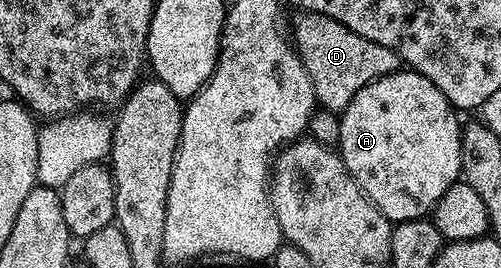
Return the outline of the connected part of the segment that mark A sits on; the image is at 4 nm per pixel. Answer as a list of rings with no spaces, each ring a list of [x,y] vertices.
[[[412,71],[388,73],[379,79],[375,79],[371,83],[367,83],[367,87],[363,87],[363,89],[351,99],[351,103],[345,108],[344,113],[340,114],[340,159],[347,167],[347,171],[355,179],[358,187],[365,192],[366,199],[370,201],[390,223],[419,221],[428,218],[433,210],[437,208],[439,199],[443,199],[443,191],[447,191],[447,187],[454,185],[461,177],[461,130],[463,125],[462,122],[457,122],[457,117],[459,117],[458,110],[454,109],[452,103],[445,98],[443,91],[439,91],[439,87],[435,87],[435,83],[431,83],[431,79],[427,79],[421,73]]]

